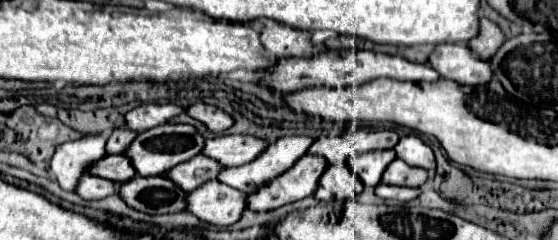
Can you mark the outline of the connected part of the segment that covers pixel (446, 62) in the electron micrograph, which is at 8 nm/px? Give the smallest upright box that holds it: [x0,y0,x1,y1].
[429,43,491,85]

